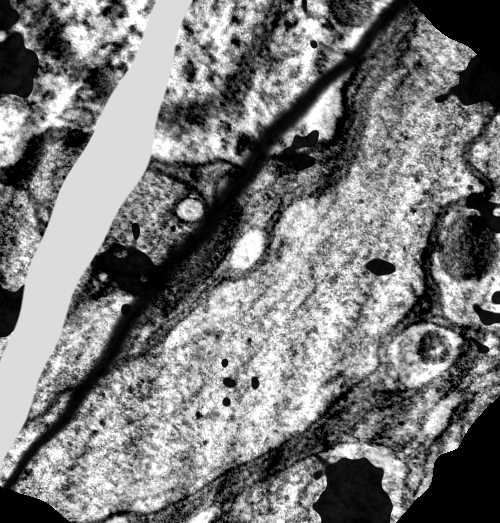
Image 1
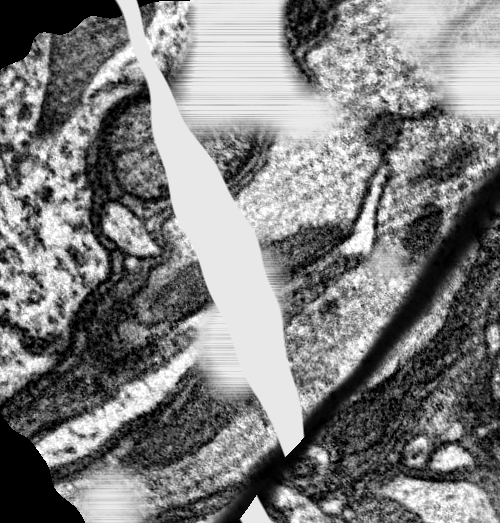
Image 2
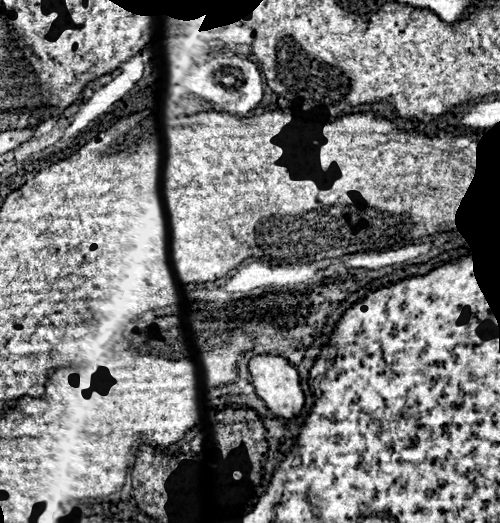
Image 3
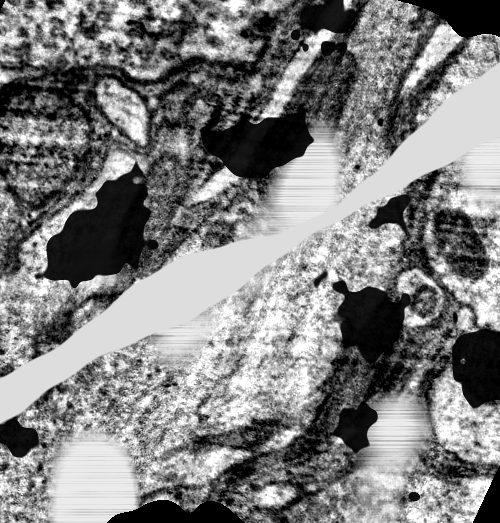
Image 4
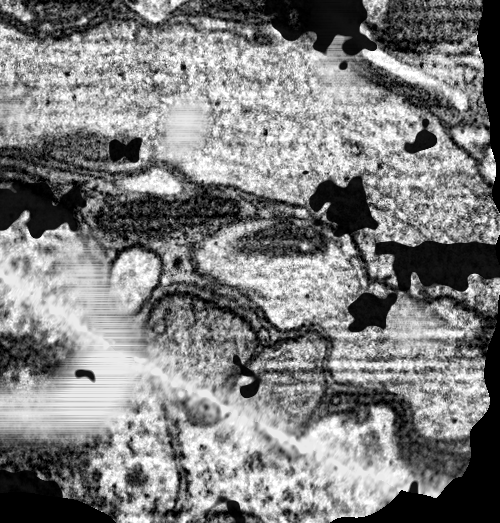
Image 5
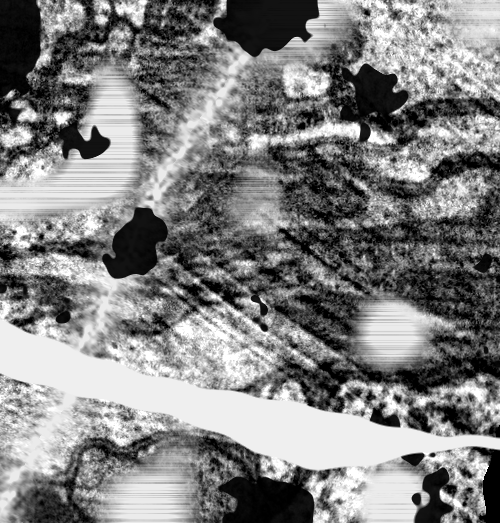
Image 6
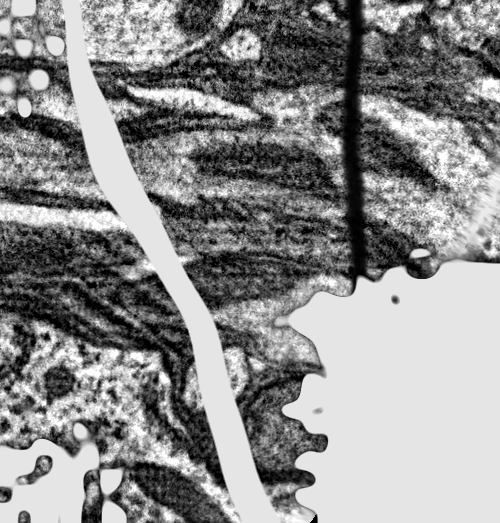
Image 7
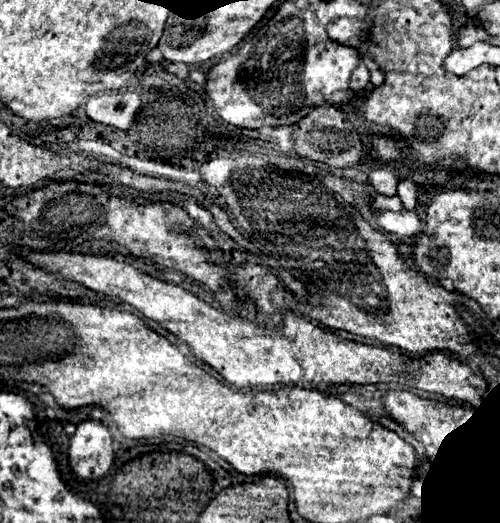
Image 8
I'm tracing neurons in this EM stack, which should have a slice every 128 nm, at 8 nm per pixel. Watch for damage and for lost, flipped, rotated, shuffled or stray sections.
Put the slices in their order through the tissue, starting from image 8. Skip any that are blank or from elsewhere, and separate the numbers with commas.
8, 6, 7, 2, 4, 3, 5, 1

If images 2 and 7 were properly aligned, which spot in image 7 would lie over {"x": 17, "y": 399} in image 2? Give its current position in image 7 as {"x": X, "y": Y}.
{"x": 6, "y": 277}

